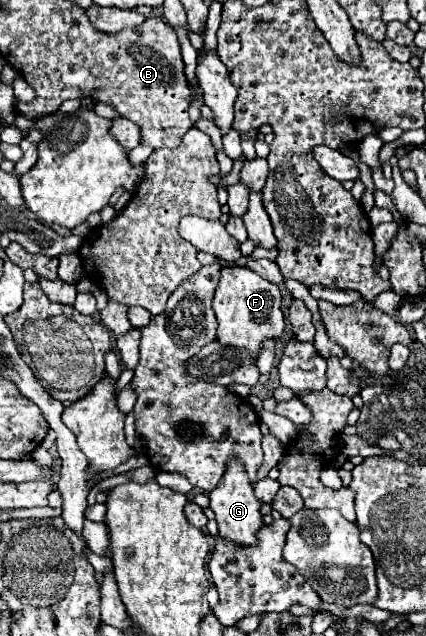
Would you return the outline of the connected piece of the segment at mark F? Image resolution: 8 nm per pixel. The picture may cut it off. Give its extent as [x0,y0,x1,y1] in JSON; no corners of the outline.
[213,268,285,354]

